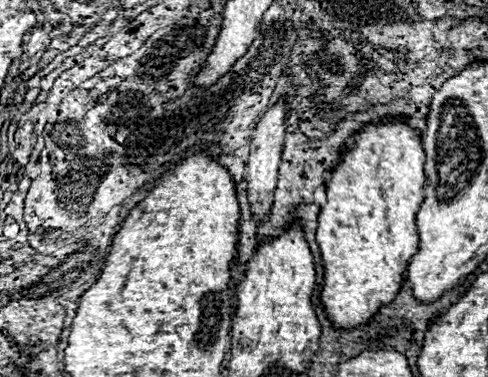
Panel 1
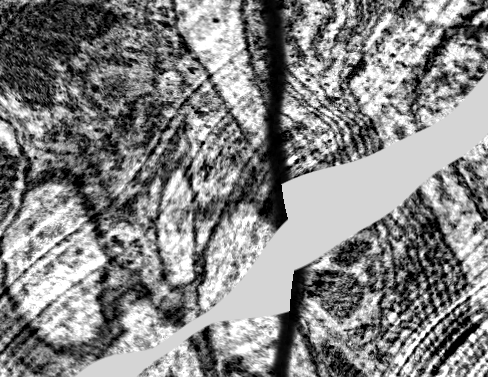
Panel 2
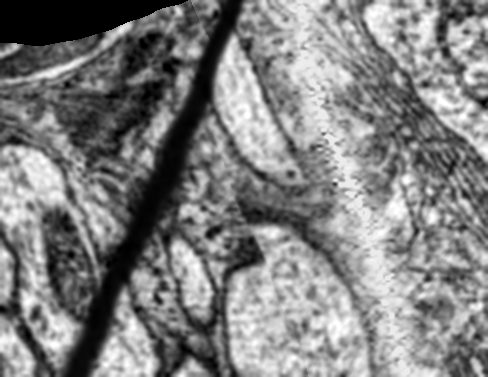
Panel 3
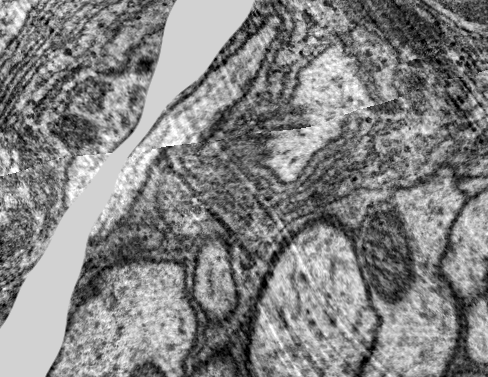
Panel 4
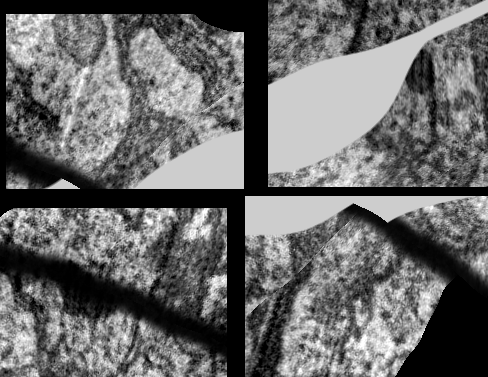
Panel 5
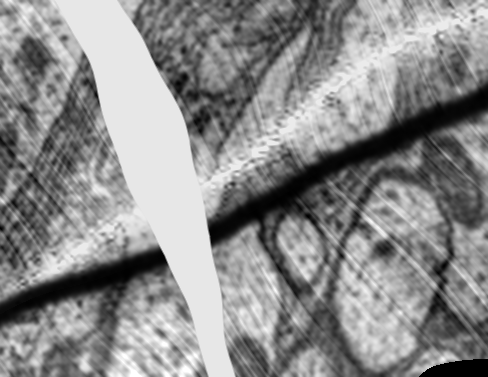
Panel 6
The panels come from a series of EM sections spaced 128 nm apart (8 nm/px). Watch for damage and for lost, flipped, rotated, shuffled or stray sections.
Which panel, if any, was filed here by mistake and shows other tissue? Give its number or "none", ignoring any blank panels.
5

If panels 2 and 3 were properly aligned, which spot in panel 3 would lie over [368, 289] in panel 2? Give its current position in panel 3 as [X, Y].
[393, 183]

